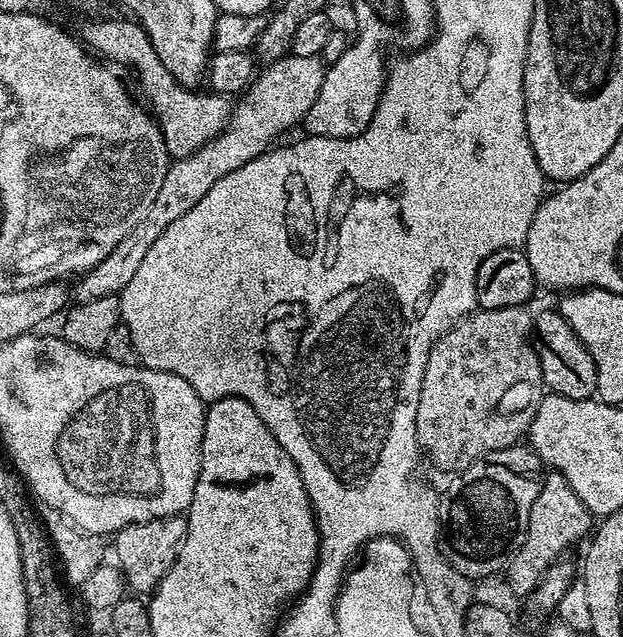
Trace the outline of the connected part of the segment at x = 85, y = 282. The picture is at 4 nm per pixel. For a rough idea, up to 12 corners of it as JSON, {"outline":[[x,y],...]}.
{"outline":[[290,52],[246,87],[222,133],[171,161],[140,224],[77,279],[121,295],[172,220],[305,119],[321,57]]}

